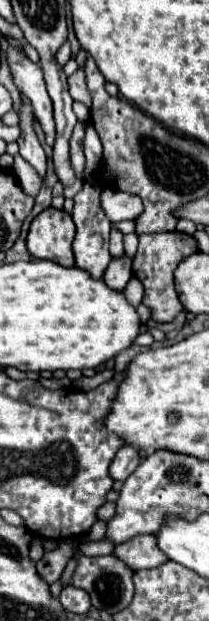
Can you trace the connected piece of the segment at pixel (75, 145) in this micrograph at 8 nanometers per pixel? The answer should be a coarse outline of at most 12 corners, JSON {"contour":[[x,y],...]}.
{"contour":[[84,123],[70,137],[70,163],[78,177],[84,171]]}

